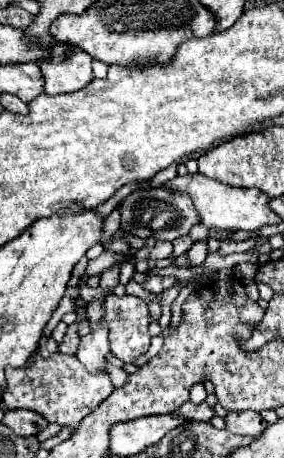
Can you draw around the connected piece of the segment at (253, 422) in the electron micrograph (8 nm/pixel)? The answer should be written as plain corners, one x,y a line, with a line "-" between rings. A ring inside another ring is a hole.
230,411
226,415
226,429
238,435
260,437
268,423
256,411

